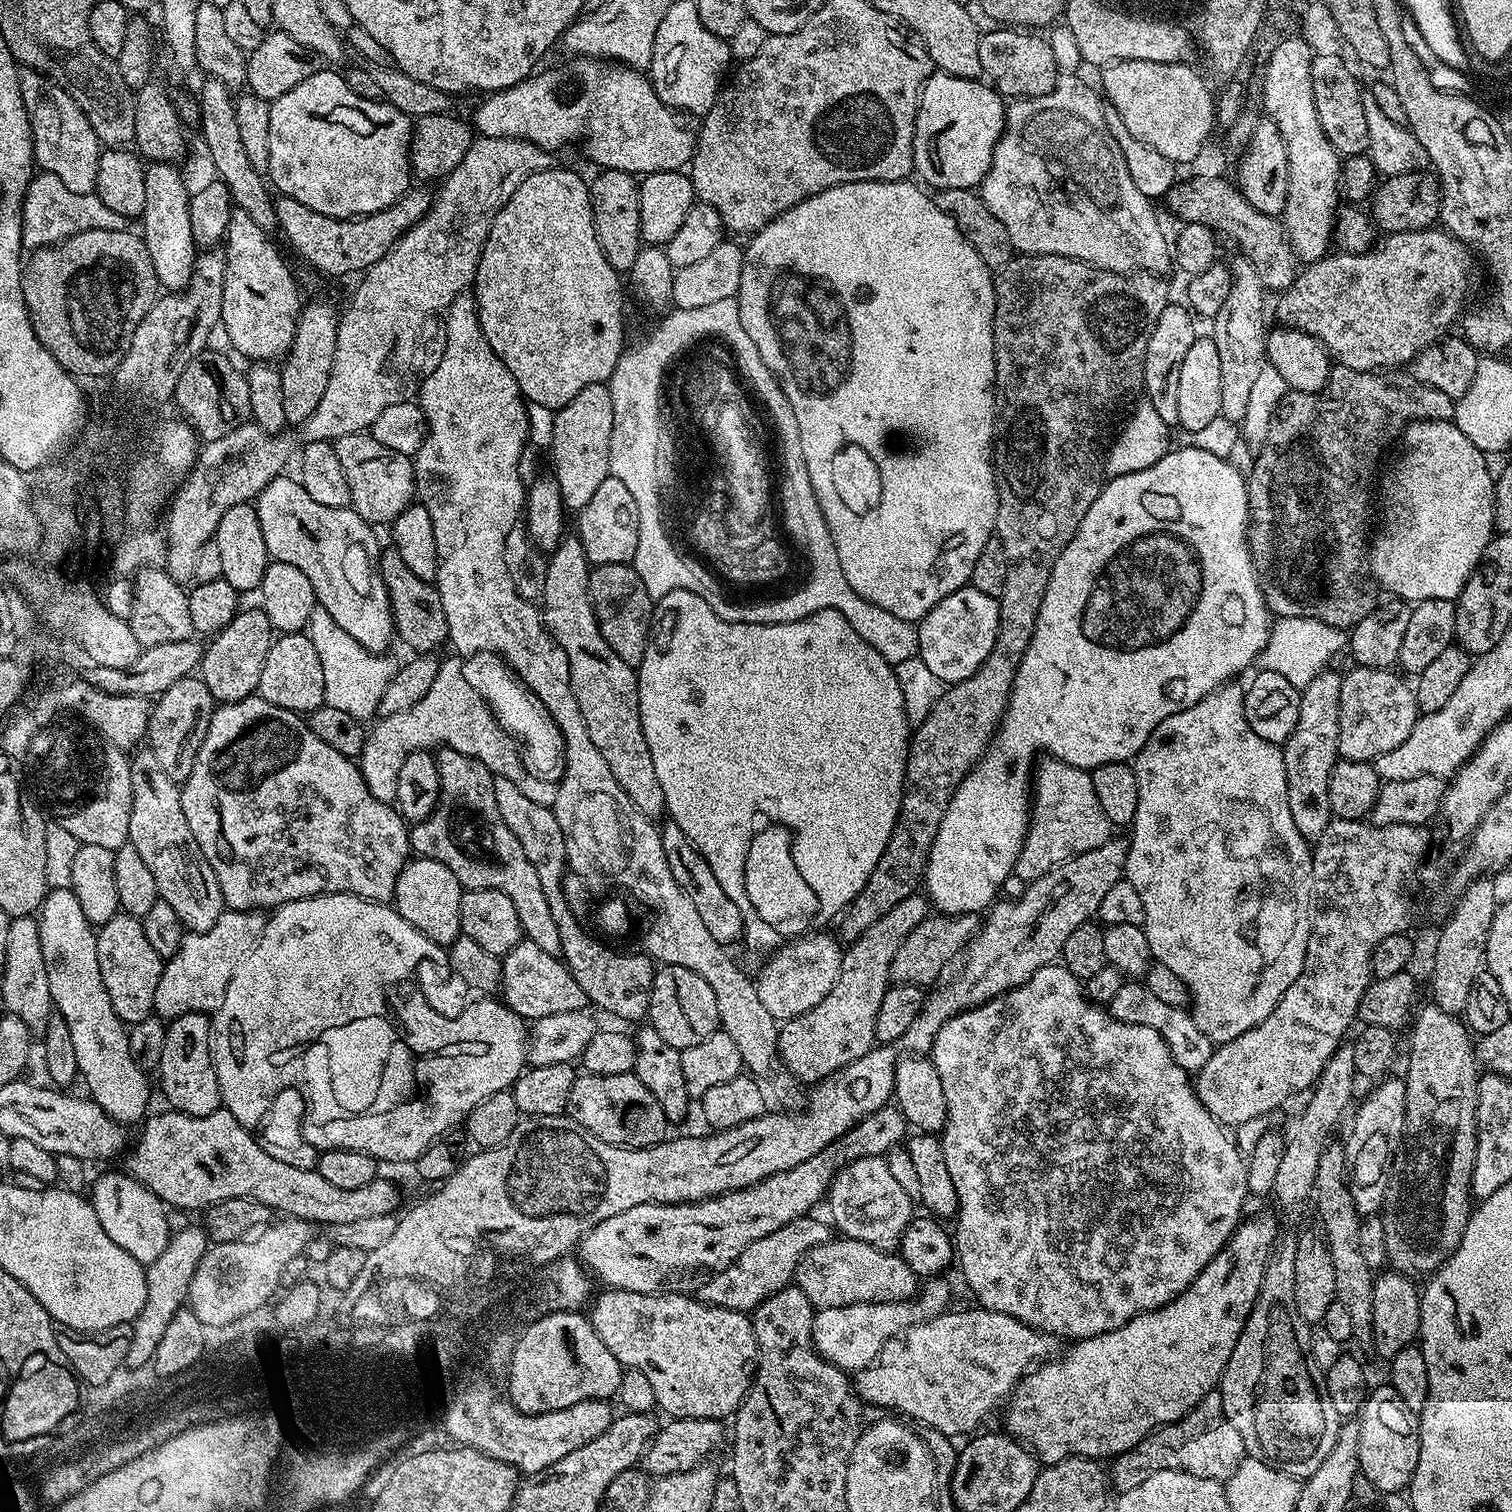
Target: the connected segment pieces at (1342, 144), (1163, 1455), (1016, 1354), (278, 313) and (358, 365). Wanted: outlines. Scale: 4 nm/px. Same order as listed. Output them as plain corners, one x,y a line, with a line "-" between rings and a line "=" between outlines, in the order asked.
1324,52
1313,55
1310,66
1314,102
1318,110
1318,122
1322,122
1322,130
1328,141
1336,147
1341,157
1363,156
1368,150
1368,131
1366,130
1366,114
1364,113
1365,89
1360,88
1354,73
1340,56
1331,56
=
1213,1390
1203,1396
1196,1407
1191,1408
1180,1420
1149,1432
1147,1438
1138,1442
1138,1446
1115,1457
1111,1461
1112,1468
1110,1464
1110,1484
1117,1493
1134,1490
1134,1486
1146,1482
1150,1474
1158,1474
1158,1470
1178,1470
1227,1482
1244,1459
1246,1453
1242,1434
1238,1434
1238,1430
1234,1430
1226,1418
1220,1393
=
979,1306
971,1307
965,1312
945,1310
933,1320
912,1324
902,1335
890,1338
874,1363
855,1373
856,1395
865,1404
881,1410
897,1408
944,1436
956,1436
959,1432
975,1433
981,1427
979,1424
1011,1397
1017,1384
1028,1375
1033,1365
1057,1355
1058,1340
1046,1332
1038,1332
1035,1328
1018,1322
1018,1318
1010,1314
=
236,208
230,218
225,256
225,289
220,324
228,340
252,362
276,362
291,348
300,317
300,288
269,233
246,210
=
489,136
473,139
466,158
439,185
428,213
401,236
398,243
374,266
359,277
360,285
338,320
338,338
334,346
334,366
330,382
318,410
306,418
302,426
303,439
335,442
346,434
367,433
372,424
386,410
386,406
412,400
434,360
432,343
442,332
442,317
461,294
473,287
476,267
484,249
494,218
510,202
514,190
530,174
553,167
553,153
539,148
529,140
495,140

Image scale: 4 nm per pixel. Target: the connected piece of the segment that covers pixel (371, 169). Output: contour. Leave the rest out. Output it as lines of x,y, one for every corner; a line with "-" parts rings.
321,70
310,74
306,82
298,82
294,90
286,90
282,98
271,101
270,162
266,173
271,187
279,195
294,198
302,206
336,220
369,216
397,204
413,179
408,147
412,145
414,120
394,105
377,99
359,96
338,73

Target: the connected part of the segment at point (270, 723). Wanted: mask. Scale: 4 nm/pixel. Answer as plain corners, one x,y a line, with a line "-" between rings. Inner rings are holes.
258,694
233,704
221,704
213,711
210,726
206,730
206,738
194,762
194,770
190,770
190,778
182,782
180,797
182,814
186,814
190,831
194,833
194,838
198,838
198,846
206,862
210,862
218,878
218,886
222,890
225,905
233,912
275,910
281,904
289,904
307,896
322,896
326,892
348,892
352,896
361,896
363,900
373,900
376,904
388,904
395,897
396,883
404,865
410,859
409,825
391,803
374,798
370,794
359,767
349,757
338,754
334,746
326,746
326,742
322,742
318,734
309,730
303,715
282,710
266,702

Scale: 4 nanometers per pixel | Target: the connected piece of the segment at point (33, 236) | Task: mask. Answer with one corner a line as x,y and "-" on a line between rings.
43,170
33,175
28,183
22,206
22,245
25,249
46,248
50,244
59,244
86,230
125,230
129,227
129,217
110,210
95,194
74,194
54,174

